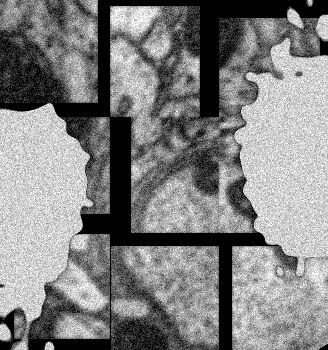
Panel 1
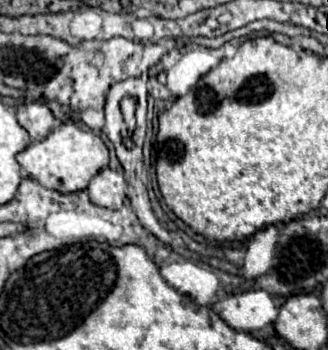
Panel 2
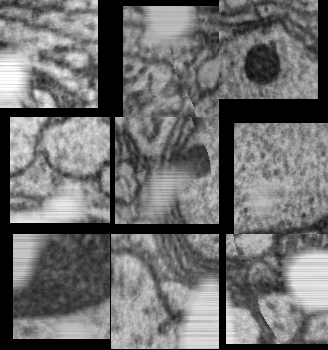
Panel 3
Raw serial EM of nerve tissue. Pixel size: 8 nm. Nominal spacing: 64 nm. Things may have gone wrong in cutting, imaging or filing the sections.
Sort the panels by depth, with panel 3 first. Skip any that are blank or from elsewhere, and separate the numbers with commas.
3, 2, 1

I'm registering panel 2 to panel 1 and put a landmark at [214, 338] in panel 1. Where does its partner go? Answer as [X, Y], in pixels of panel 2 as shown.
[321, 177]

